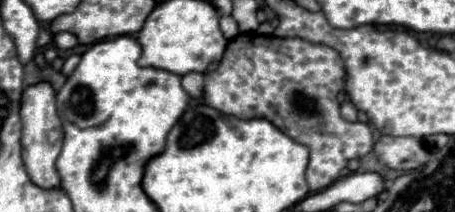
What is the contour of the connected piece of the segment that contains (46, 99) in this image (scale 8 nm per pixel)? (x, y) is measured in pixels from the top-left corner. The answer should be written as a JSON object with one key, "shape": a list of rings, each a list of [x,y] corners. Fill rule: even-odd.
{"shape":[[[37,83],[23,91],[21,123],[23,123],[21,147],[23,147],[23,163],[27,169],[27,175],[41,189],[59,187],[61,177],[55,169],[55,161],[63,147],[63,127],[61,127],[61,119],[57,115],[57,107],[55,107],[55,93],[49,83]]]}

